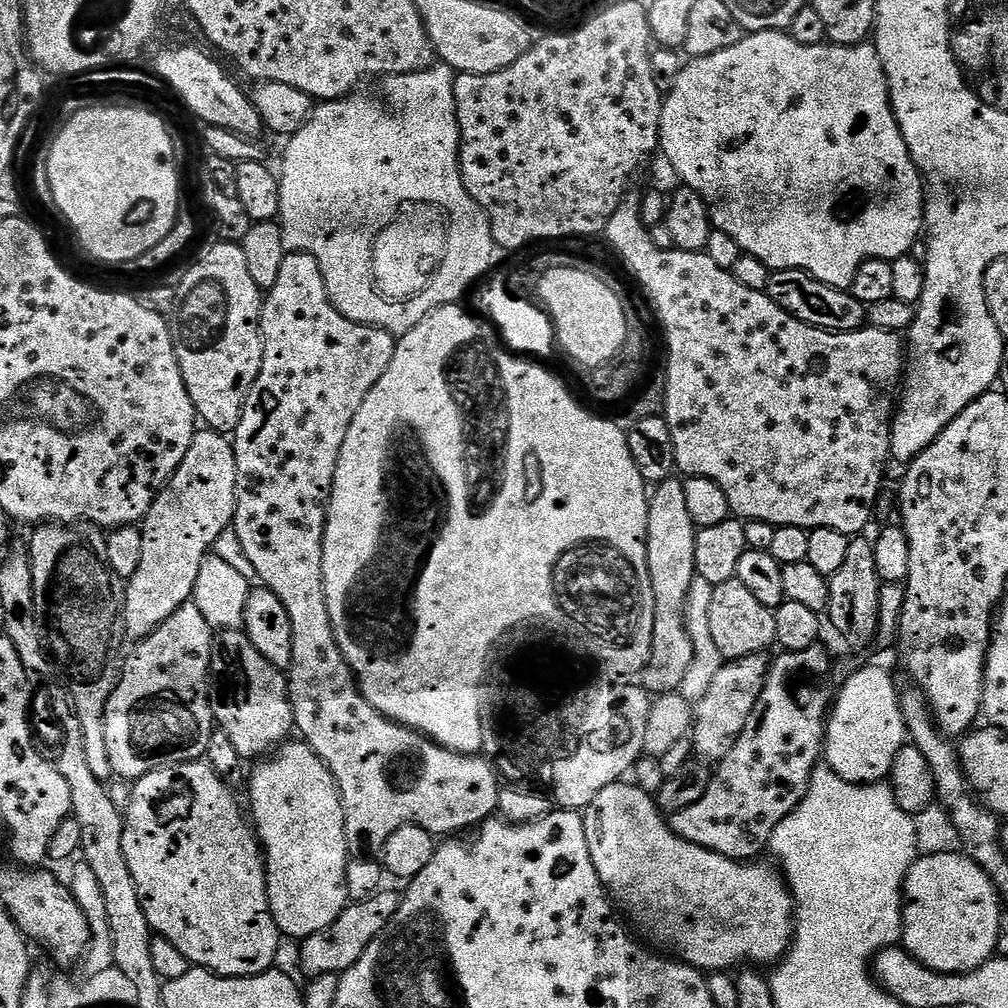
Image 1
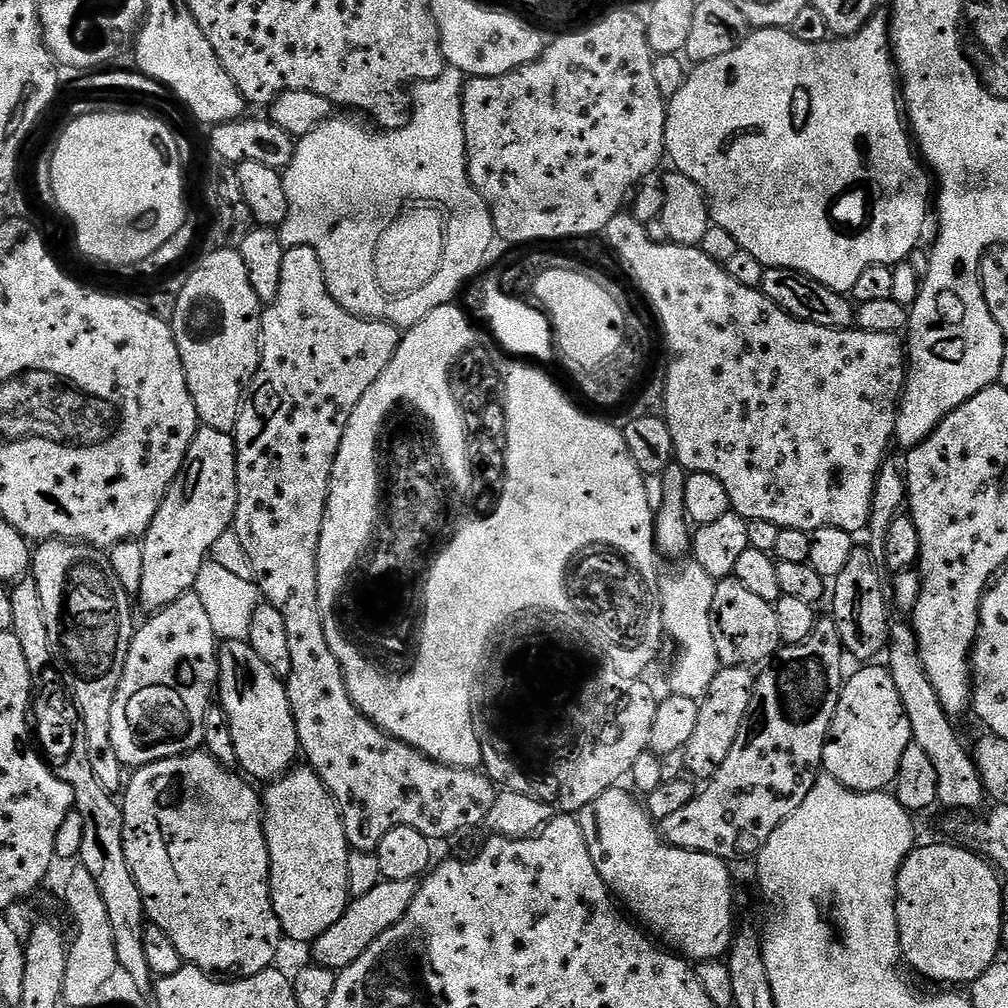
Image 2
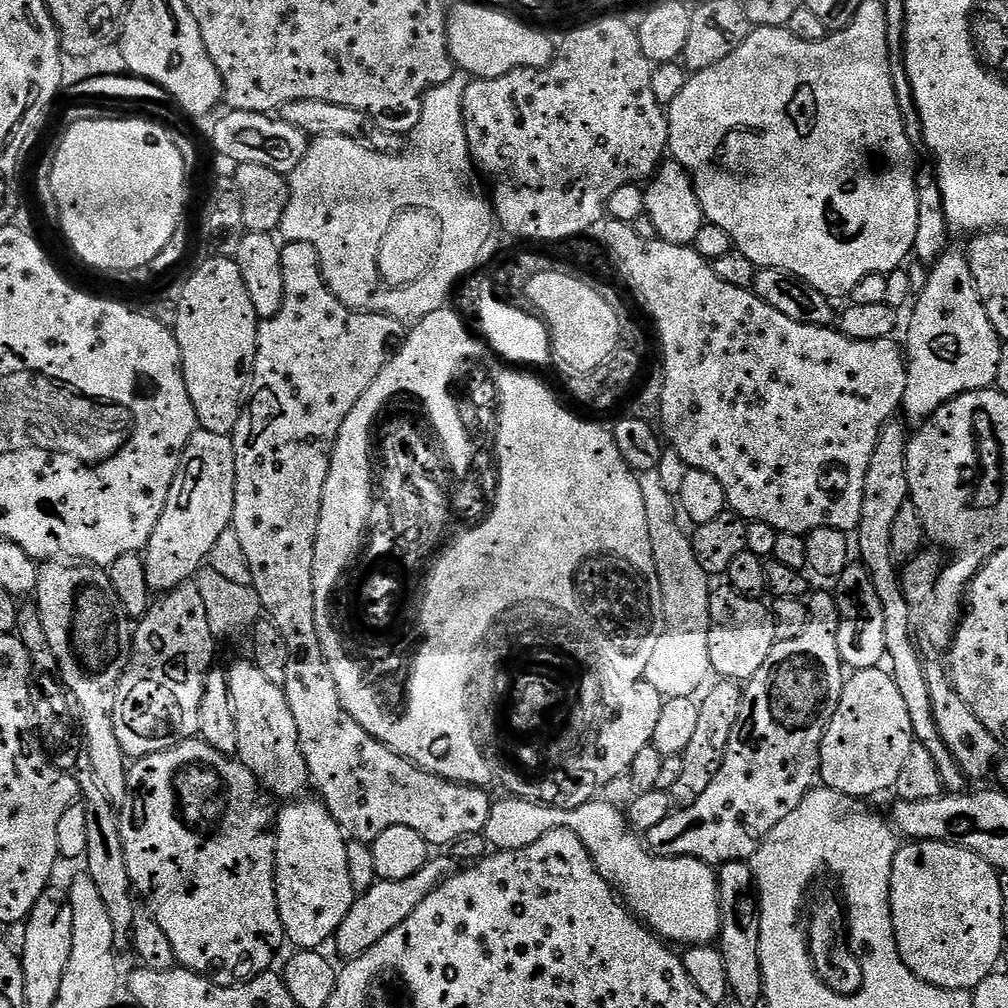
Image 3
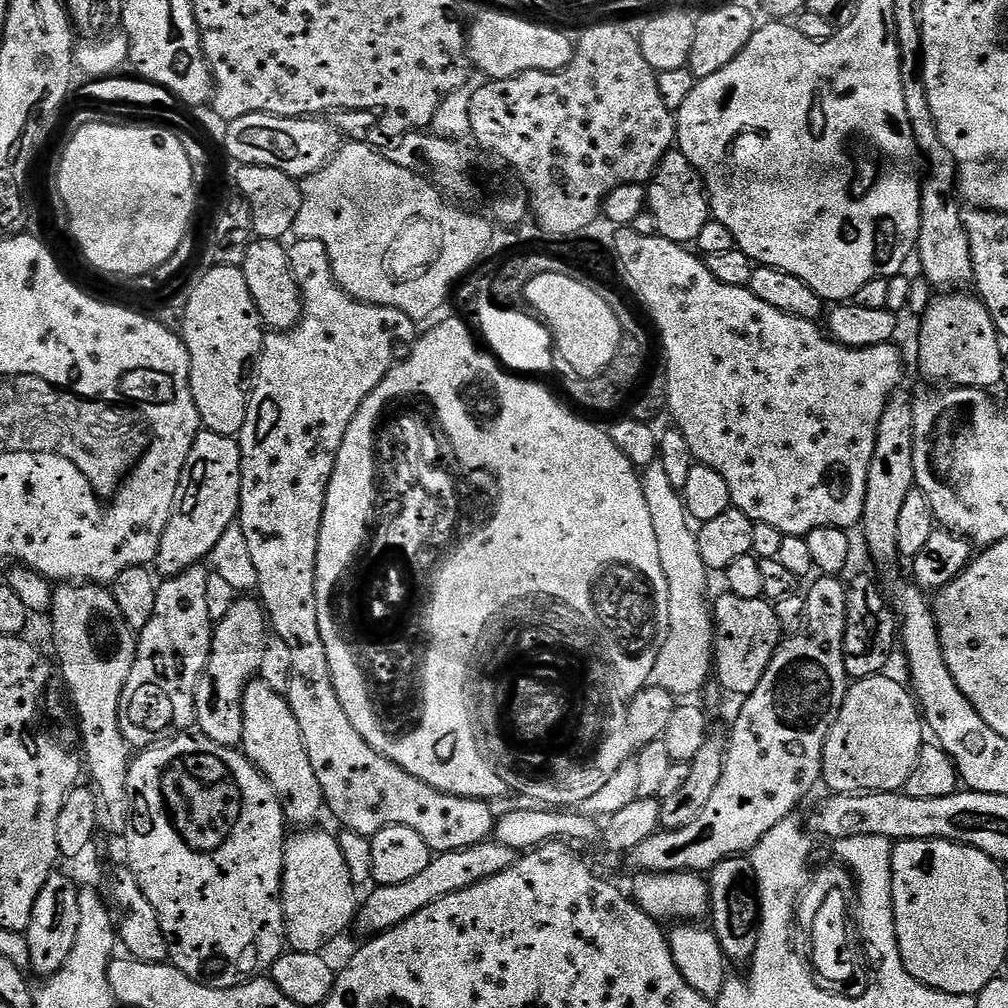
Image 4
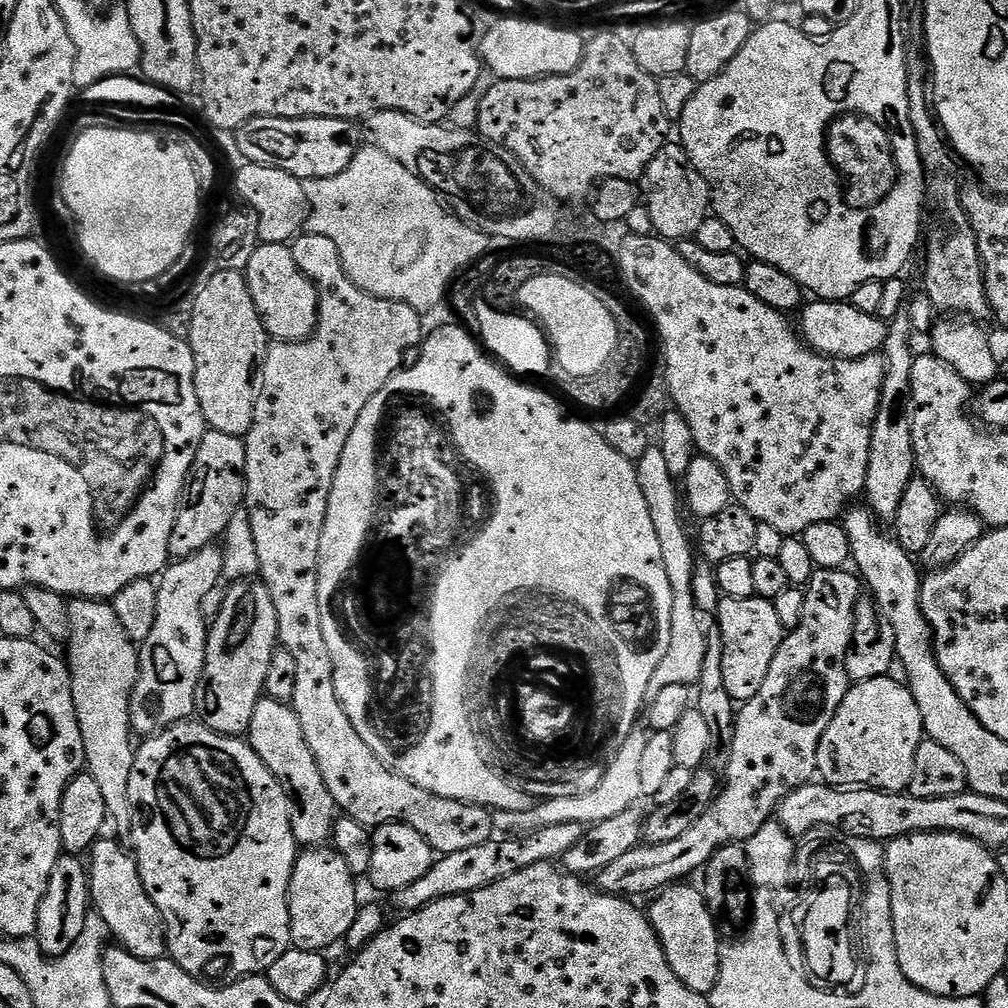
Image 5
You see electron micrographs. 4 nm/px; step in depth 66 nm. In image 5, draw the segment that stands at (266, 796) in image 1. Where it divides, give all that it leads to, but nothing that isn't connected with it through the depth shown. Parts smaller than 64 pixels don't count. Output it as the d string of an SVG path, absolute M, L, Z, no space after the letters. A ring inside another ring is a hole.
M331 847L309 848L297 855L288 891L292 947L324 952L347 937L358 911L355 883L350 866Z

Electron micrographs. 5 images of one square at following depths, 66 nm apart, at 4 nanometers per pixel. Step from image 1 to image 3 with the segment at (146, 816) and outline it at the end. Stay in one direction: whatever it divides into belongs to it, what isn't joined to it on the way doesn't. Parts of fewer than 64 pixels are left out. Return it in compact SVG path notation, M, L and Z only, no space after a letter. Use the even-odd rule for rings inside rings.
M199 738L187 740L158 754L141 756L128 770L128 793L123 808L119 809L118 819L126 870L132 879L132 887L138 893L139 899L148 903L147 911L154 918L154 922L158 922L158 926L162 926L162 931L166 933L166 938L170 938L177 965L189 972L203 974L217 984L231 986L253 980L255 976L263 976L273 967L272 959L275 958L280 943L283 945L286 940L276 901L276 833L274 807L272 808L271 802L273 803L269 793L261 788L254 774L246 770L246 766L239 759L214 750L214 746Z

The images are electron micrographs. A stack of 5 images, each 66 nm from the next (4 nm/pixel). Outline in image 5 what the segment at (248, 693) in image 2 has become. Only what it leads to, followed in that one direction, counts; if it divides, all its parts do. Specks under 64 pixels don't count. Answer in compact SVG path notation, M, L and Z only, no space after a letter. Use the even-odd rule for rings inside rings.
M260 699L254 706L254 718L250 718L246 739L258 758L266 762L270 774L280 780L291 797L290 822L297 845L305 849L327 845L338 819L338 809L334 798L326 790L326 782L322 782L314 754L310 754L310 745L306 742L306 734L302 734L302 722L298 722L296 711L277 700Z

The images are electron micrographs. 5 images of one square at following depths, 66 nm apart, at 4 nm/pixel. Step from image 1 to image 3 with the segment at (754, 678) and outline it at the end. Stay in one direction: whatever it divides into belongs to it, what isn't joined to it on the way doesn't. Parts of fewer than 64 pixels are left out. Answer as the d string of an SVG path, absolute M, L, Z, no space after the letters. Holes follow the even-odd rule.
M721 679L716 683L720 684L713 683L703 693L704 700L699 701L698 727L690 741L690 746L686 746L682 756L682 775L679 776L678 782L674 782L671 790L675 803L680 806L693 804L698 798L702 798L710 782L714 782L714 774L722 770L726 746L730 746L730 734L734 734L734 726L742 710L744 688L734 680Z

